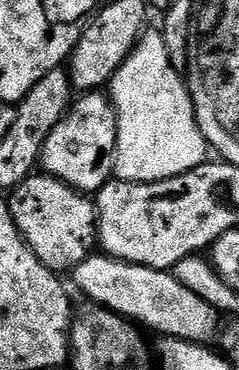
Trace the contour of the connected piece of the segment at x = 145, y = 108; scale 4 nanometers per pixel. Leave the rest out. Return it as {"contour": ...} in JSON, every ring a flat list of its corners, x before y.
{"contour":[[144,32,139,38,138,45,116,71,109,86,109,96,117,118,114,176,120,181,164,181,193,171,209,157,209,146,199,130,199,122,195,120,195,108,191,102,191,92,187,90,187,82,180,70,171,66,162,32,151,32]]}

